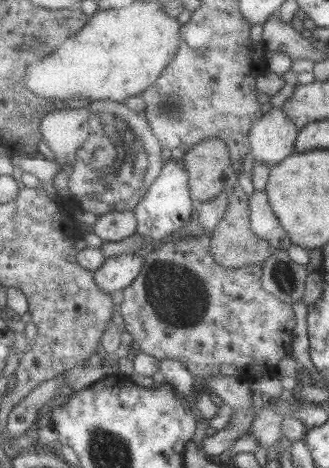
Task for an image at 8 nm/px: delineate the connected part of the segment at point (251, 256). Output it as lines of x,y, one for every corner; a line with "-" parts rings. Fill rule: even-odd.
240,186
231,190
226,214
224,214
216,229
209,233
211,256
216,262
228,268
240,268
249,264
255,264
262,268
266,259
272,256
276,249
266,240
256,236
250,229
248,194

